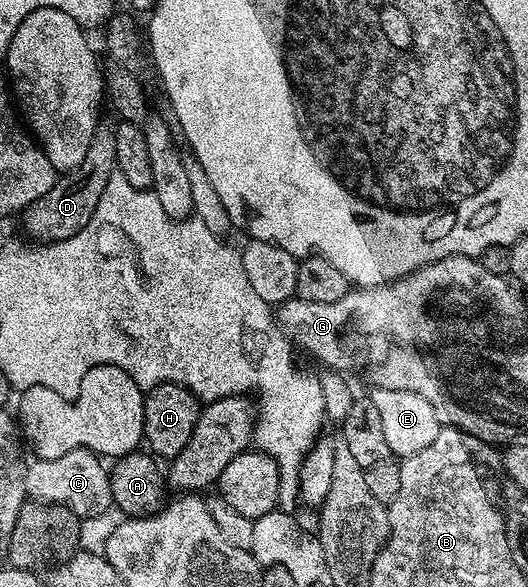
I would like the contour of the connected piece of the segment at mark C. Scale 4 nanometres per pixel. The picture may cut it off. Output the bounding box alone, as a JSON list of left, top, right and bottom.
[25,448,113,518]

